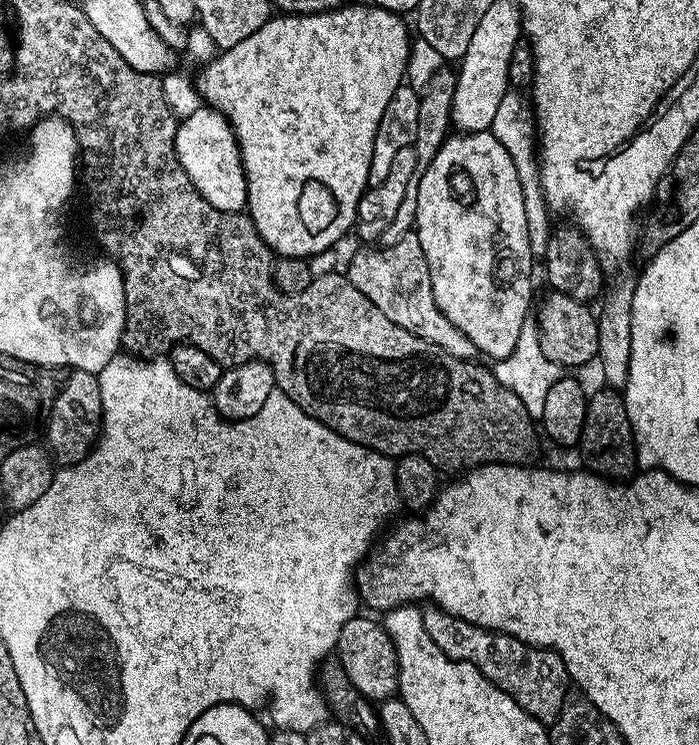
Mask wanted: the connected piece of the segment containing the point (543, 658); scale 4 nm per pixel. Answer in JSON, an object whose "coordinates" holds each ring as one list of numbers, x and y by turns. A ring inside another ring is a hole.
{"coordinates":[[435,606,425,607,423,613,426,634,430,634,430,638,434,638,435,644,451,660,465,660,468,664,473,664,487,680,494,682,494,686,498,686,506,694,510,694,514,698,514,702,518,702,518,706,522,706,522,710,526,710,526,714,533,716,540,724,550,726,557,720,564,700,569,694,570,681,564,660,551,648,533,648,532,645,513,636,508,636,505,632,493,632,490,628,474,626]]}

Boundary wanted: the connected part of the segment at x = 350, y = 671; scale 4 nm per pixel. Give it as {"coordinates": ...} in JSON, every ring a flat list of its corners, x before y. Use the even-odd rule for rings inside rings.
{"coordinates":[[363,614,351,616,342,626,342,634,338,634,334,655,341,660,350,682,368,701,381,702,399,693,400,671,396,647,379,619,371,620]]}

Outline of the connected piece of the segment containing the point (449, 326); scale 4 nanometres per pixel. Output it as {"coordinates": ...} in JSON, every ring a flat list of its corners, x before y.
{"coordinates":[[407,234,394,245,365,248,368,248,365,252,353,254,346,269,348,281,362,290,362,294,366,294,366,298,370,298,390,322,402,326,402,330,410,330,410,334,438,346,454,358,472,360,477,355,474,342,470,342,470,338,466,338,466,334,462,334,462,330,458,330,458,326,454,326,434,302,426,254,422,254,422,242,418,242,416,235]]}

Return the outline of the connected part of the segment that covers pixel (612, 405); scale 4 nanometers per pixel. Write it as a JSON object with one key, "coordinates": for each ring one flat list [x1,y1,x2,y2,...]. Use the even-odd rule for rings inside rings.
{"coordinates":[[607,386,601,392,591,393,586,406,586,418,582,426,582,434,578,452,584,455,585,469,591,470,605,478,628,478,637,471,636,439,632,436,630,418,626,414,624,397,619,391]]}

